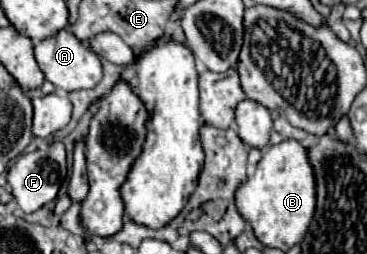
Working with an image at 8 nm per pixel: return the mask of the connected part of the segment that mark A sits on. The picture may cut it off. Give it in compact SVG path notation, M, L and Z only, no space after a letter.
M60 30L56 36L38 42L34 48L34 54L36 54L36 60L38 60L46 80L50 80L54 86L62 88L64 92L94 88L102 78L100 58L92 50L88 50L74 34L68 34L66 30Z

